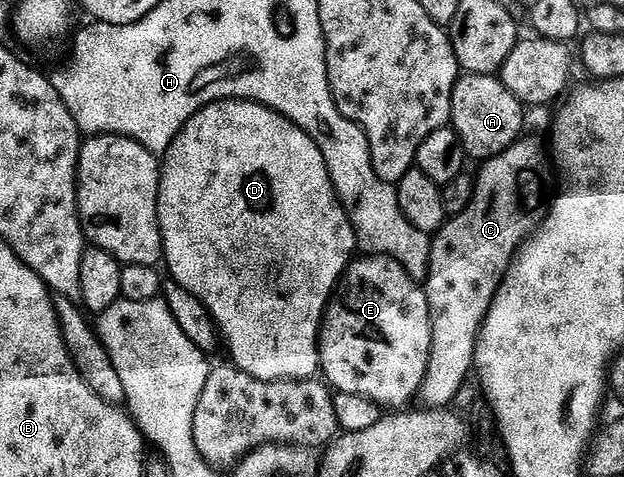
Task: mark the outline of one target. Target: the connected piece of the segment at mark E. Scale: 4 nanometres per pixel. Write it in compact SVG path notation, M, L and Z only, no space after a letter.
M374 253L366 256L368 259L356 258L347 264L347 270L343 272L342 280L334 292L333 298L328 302L327 310L323 312L323 321L319 328L319 369L322 378L336 392L343 395L356 395L359 399L368 399L371 403L376 403L383 409L403 409L407 402L416 398L419 386L423 384L423 377L427 372L427 357L431 352L431 310L427 304L427 292L416 280L405 273L405 269L396 259L391 259L387 255L376 255Z

